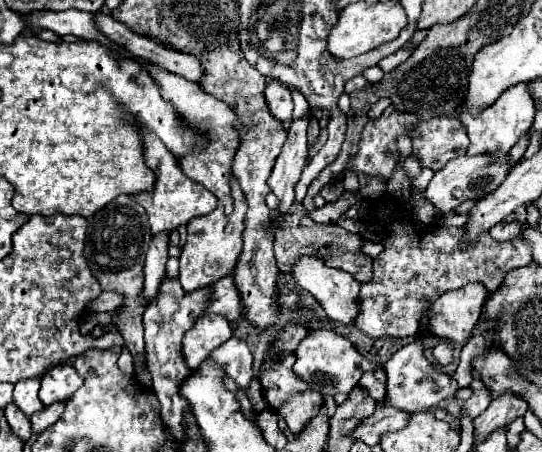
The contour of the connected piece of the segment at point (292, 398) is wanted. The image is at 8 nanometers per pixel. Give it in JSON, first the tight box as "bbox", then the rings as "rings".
{"bbox":[260,354,324,436],"rings":[[[282,354],[282,358],[280,358],[278,362],[270,362],[270,358],[266,356],[266,358],[264,358],[264,364],[262,364],[260,384],[262,384],[262,388],[264,388],[264,396],[266,396],[268,404],[270,404],[278,414],[284,416],[290,432],[296,436],[296,434],[300,434],[300,432],[304,430],[304,426],[310,422],[310,418],[314,418],[314,416],[320,412],[320,408],[324,406],[324,398],[322,398],[318,392],[310,390],[310,388],[306,386],[306,382],[302,382],[302,380],[294,374],[294,370],[292,370],[294,362],[296,362],[296,356],[294,356],[294,354]]]}

